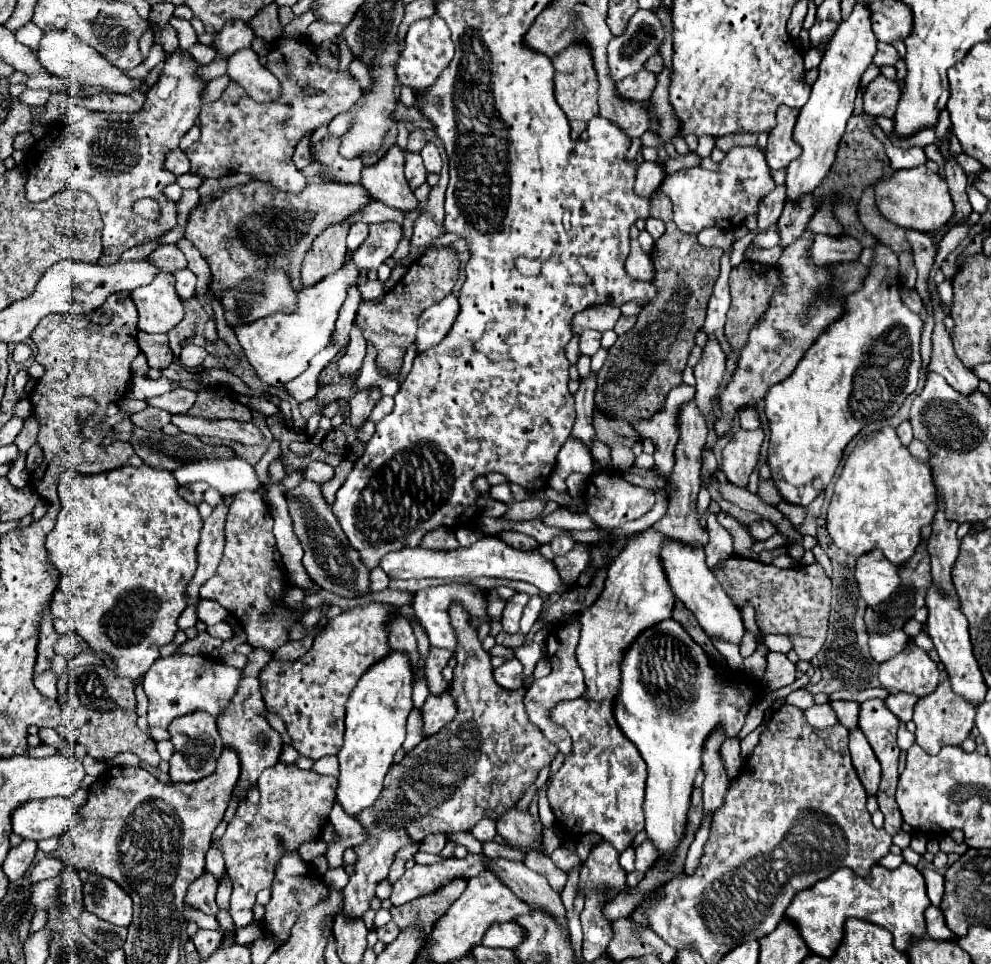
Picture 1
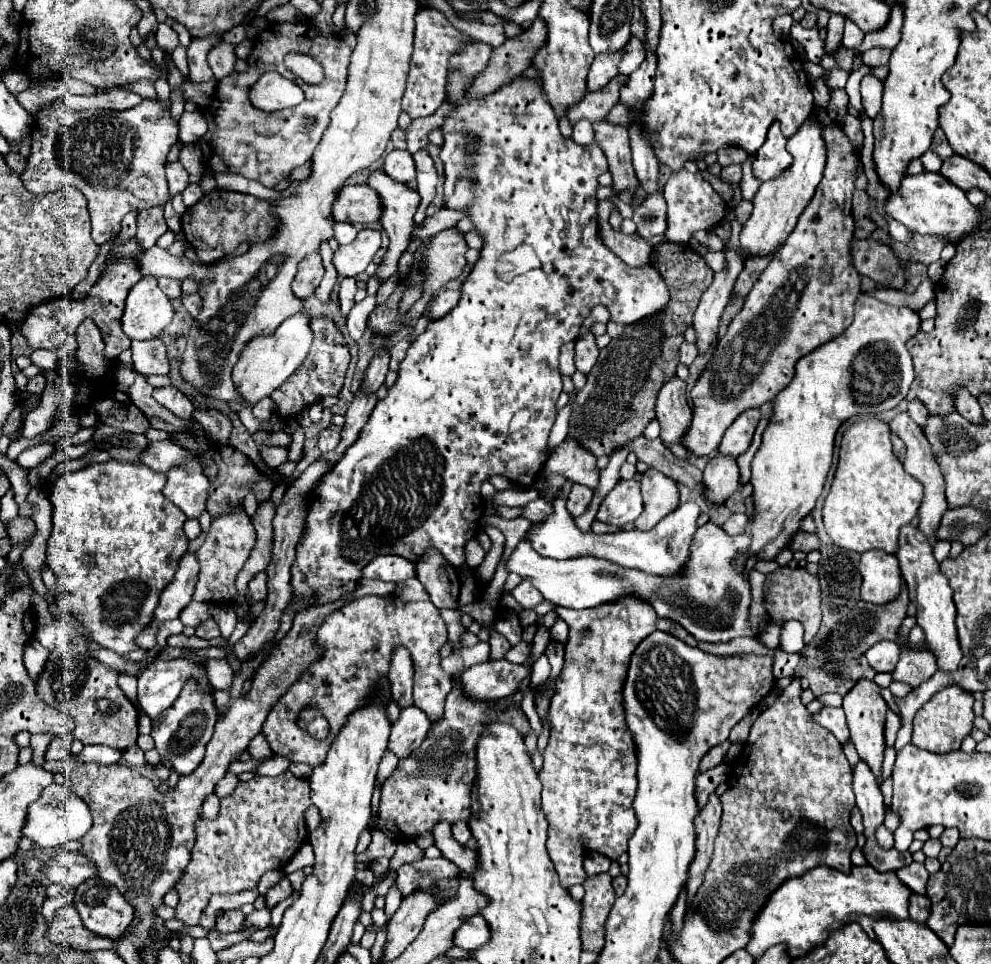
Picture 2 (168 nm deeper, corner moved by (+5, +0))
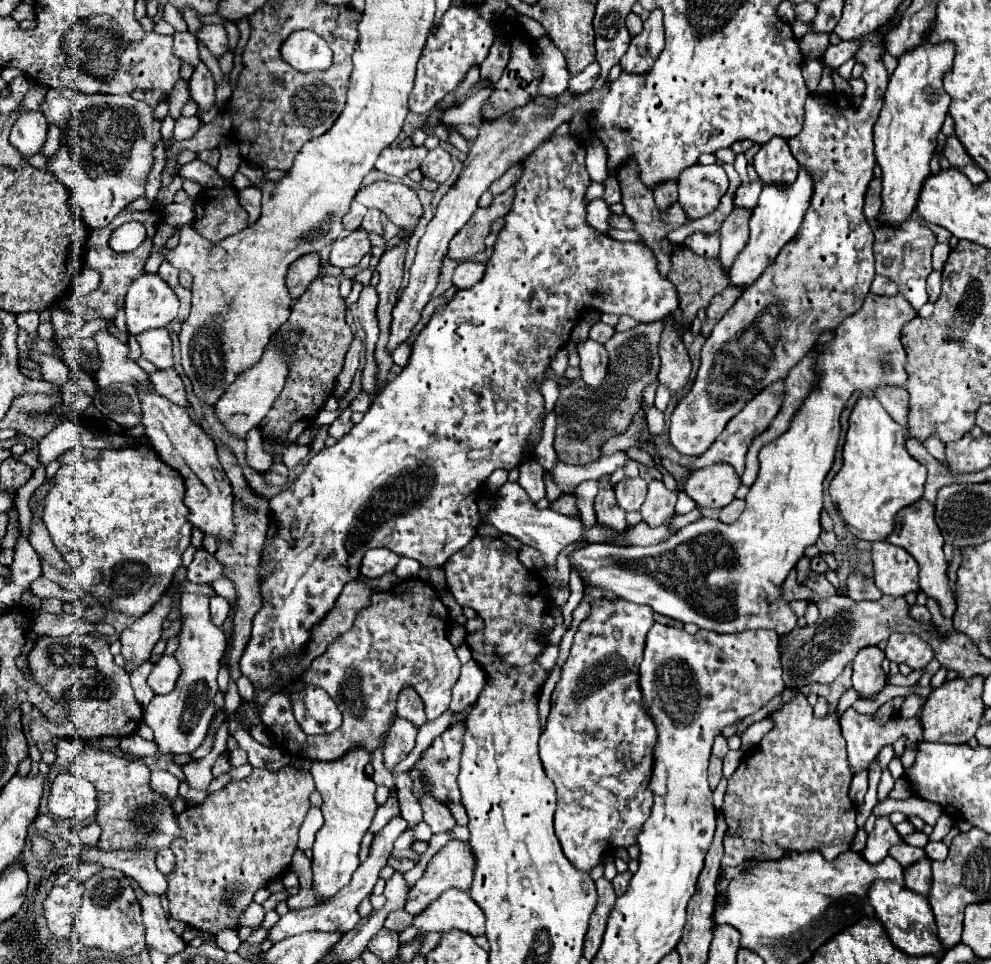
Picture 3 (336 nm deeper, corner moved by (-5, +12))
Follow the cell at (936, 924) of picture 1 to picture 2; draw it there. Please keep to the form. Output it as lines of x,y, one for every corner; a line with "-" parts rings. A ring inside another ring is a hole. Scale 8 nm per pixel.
911,894
911,906
909,906
909,916
911,920
919,922
919,924
925,924
925,920
929,918
929,898
927,896
917,896
917,894

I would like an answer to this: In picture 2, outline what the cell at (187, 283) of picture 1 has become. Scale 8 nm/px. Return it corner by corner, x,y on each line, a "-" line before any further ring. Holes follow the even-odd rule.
159,278
159,288
169,298
181,298
181,280
175,280
175,278

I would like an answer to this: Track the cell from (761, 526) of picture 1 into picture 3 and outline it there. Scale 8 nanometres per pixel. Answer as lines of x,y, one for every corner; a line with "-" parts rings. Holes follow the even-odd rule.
733,500
733,502
727,504
725,508
721,508
721,512
719,512
719,520
725,522
725,524
733,524
733,522
741,516
743,508
745,508
745,500

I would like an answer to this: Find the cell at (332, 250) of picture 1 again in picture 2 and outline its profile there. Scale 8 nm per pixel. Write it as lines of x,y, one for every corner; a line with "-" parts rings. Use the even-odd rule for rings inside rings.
311,252
299,264
299,270
293,280
293,294
301,300
309,298
315,292
315,288
319,286
319,282
323,280
323,274
325,274
325,268
321,262
321,254

